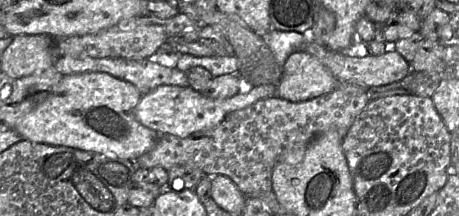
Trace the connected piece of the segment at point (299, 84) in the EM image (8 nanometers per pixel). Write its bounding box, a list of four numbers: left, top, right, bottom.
[277,49,339,102]

